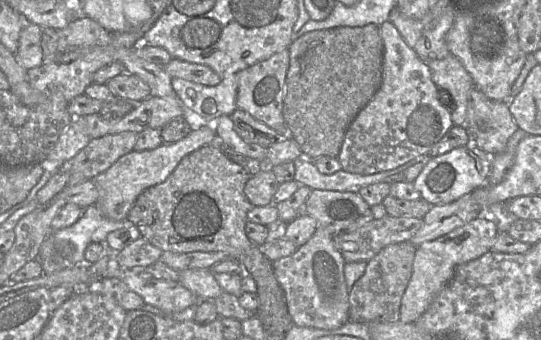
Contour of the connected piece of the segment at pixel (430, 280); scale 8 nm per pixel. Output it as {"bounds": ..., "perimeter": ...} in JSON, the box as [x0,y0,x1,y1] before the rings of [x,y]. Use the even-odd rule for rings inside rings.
{"bounds":[399,215,499,324],"perimeter":[[[483,215],[444,236],[419,245],[412,264],[411,279],[401,300],[399,321],[405,324],[417,321],[436,295],[451,280],[457,267],[491,250],[498,234],[499,231],[493,220]]]}

